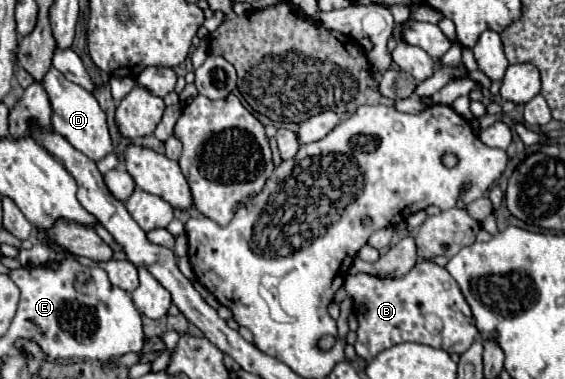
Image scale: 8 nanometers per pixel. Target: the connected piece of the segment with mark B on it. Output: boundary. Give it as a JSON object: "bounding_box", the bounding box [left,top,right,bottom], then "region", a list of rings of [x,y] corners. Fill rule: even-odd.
{"bounding_box":[345,261,477,361],"region":[[[419,261],[407,275],[397,279],[381,279],[367,273],[349,275],[345,291],[353,299],[359,321],[355,351],[365,361],[371,361],[379,351],[403,341],[441,347],[447,353],[465,353],[477,337],[473,313],[457,287],[457,281],[445,267],[431,261]],[[449,285],[449,289],[445,289]]]}

